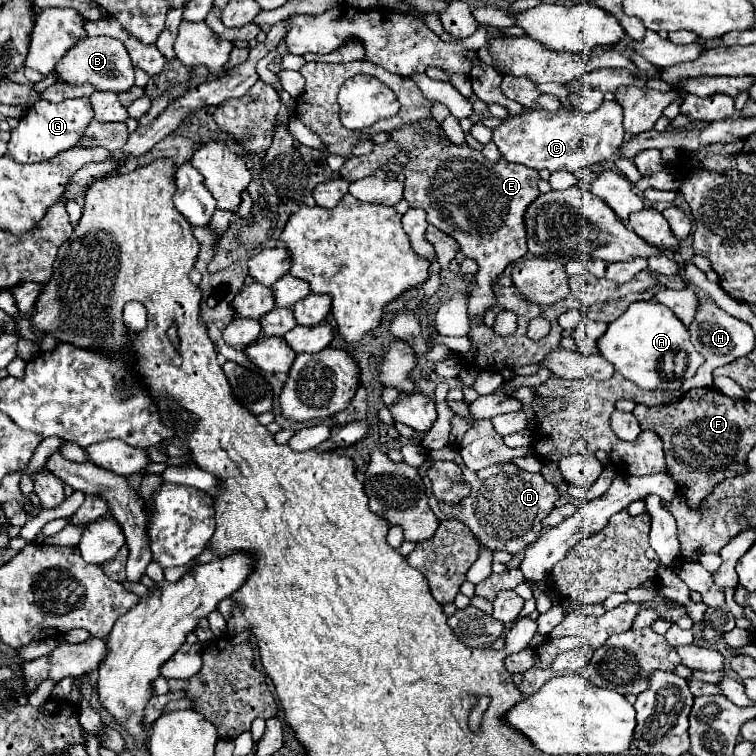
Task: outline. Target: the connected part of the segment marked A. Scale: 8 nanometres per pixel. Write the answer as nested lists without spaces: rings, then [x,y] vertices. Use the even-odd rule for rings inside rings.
[[[655,301],[631,303],[621,317],[609,323],[597,347],[617,373],[643,389],[681,389],[681,383],[693,377],[703,363],[703,355],[695,351],[687,327],[669,307]],[[679,355],[683,355],[683,361],[679,361]]]

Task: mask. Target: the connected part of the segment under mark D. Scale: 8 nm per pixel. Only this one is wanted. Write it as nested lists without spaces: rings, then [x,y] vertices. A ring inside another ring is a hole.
[[[445,445],[443,449],[429,451],[427,455],[429,457],[423,461],[418,473],[423,478],[426,486],[429,507],[431,507],[431,511],[435,513],[435,517],[439,521],[455,517],[473,531],[473,535],[483,543],[483,547],[497,549],[497,551],[507,551],[507,553],[519,553],[527,545],[531,545],[535,539],[539,539],[539,535],[543,531],[541,519],[549,515],[549,511],[555,507],[555,501],[559,497],[557,489],[551,487],[551,483],[547,483],[541,477],[541,473],[521,471],[511,461],[509,463],[491,465],[491,467],[475,473],[475,471],[470,471],[463,465],[459,449],[453,447],[453,445]],[[433,459],[449,459],[449,461],[459,463],[464,478],[471,485],[469,496],[460,502],[458,509],[454,509],[454,506],[452,508],[451,505],[446,503],[439,503],[435,499],[431,489],[431,482],[427,479],[427,470]]]

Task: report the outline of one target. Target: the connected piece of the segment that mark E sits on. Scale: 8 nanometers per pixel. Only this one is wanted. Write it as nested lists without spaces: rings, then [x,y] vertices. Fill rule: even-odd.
[[[437,121],[427,123],[427,135],[415,137],[415,131],[393,131],[391,141],[377,145],[369,155],[347,159],[341,167],[341,177],[347,181],[357,181],[373,175],[377,169],[386,170],[386,164],[403,151],[407,156],[405,173],[405,199],[411,207],[421,207],[427,211],[427,223],[435,225],[443,233],[451,235],[465,257],[479,265],[475,273],[475,287],[469,291],[469,319],[483,321],[487,311],[497,305],[493,285],[503,269],[521,259],[527,253],[527,237],[523,227],[523,211],[539,195],[537,183],[539,175],[521,163],[509,163],[505,159],[489,161],[481,151],[473,151],[467,145],[441,143],[437,139]],[[447,215],[467,215],[469,229],[461,231],[455,227]]]

